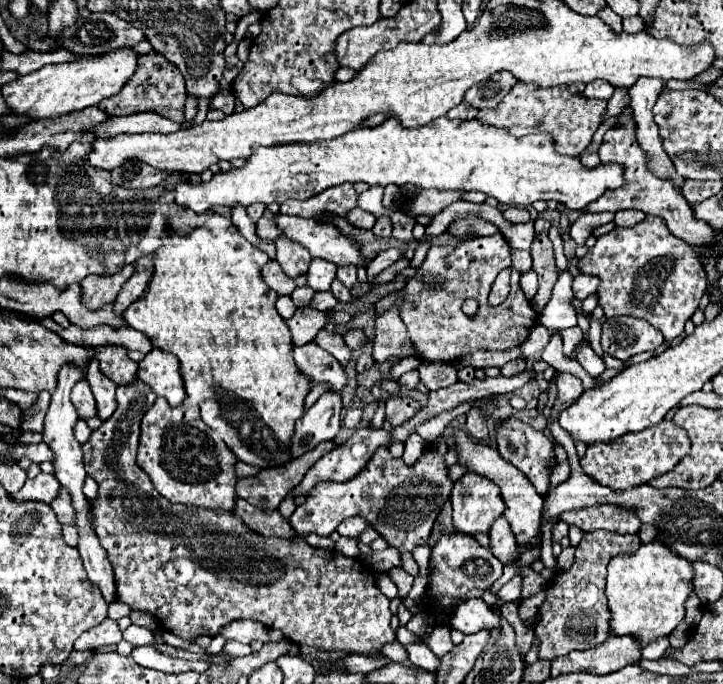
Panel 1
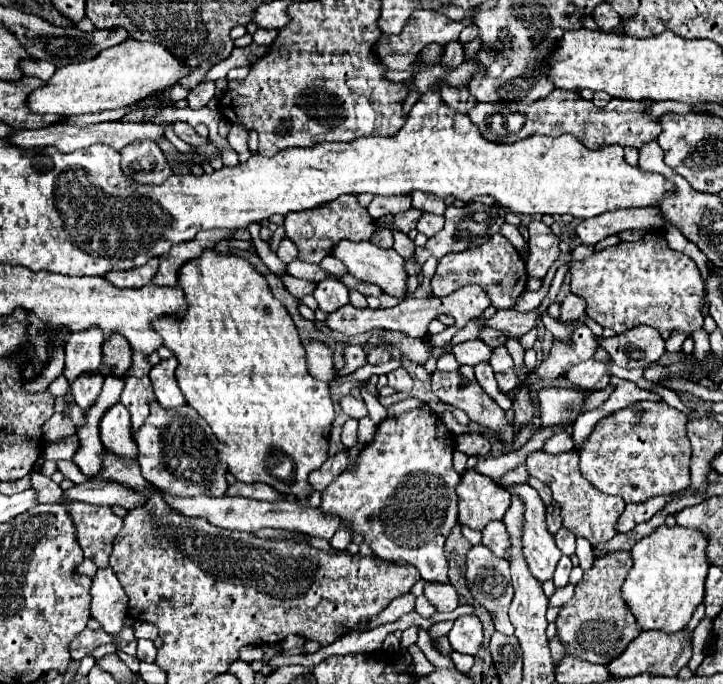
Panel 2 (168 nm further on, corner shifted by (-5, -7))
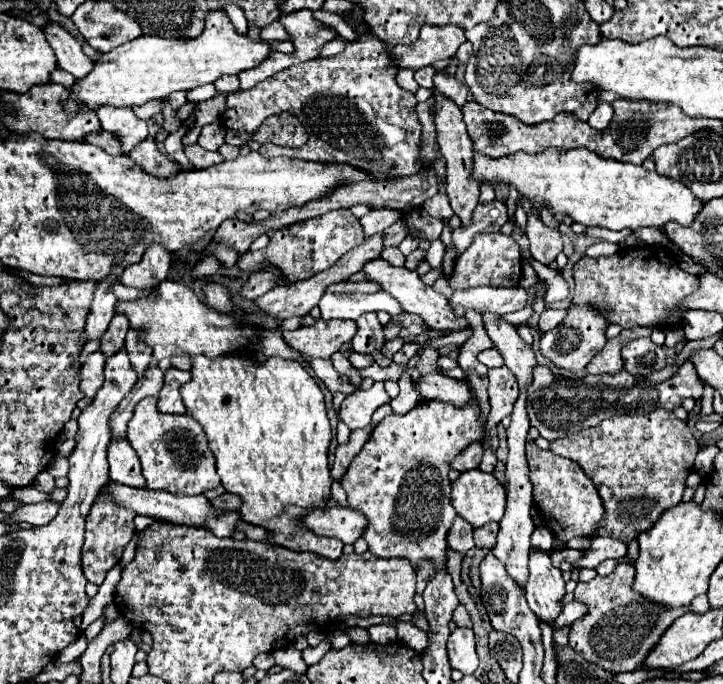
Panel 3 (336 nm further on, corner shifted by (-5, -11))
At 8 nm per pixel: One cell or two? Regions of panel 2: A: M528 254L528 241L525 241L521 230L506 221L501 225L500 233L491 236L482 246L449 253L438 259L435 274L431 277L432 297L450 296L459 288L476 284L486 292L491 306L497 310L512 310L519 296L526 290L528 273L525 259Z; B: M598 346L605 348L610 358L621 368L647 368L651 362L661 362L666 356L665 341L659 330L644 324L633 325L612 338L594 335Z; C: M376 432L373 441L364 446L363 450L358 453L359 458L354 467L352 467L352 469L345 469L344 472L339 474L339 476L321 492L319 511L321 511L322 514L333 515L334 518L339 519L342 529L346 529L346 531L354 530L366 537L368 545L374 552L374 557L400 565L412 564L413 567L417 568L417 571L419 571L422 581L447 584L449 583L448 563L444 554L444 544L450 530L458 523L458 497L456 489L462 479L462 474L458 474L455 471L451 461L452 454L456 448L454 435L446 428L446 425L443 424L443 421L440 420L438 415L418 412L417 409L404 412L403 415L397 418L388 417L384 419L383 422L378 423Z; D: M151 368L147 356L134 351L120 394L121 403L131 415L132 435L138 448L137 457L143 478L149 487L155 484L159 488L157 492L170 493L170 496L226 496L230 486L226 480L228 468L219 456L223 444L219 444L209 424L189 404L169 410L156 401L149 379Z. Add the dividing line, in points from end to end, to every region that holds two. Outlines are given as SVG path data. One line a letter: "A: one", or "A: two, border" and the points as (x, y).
A: two, border (499, 233), (511, 242), (524, 259)
B: one
C: one
D: two, border (155, 401), (153, 400), (149, 404), (149, 414), (133, 436)

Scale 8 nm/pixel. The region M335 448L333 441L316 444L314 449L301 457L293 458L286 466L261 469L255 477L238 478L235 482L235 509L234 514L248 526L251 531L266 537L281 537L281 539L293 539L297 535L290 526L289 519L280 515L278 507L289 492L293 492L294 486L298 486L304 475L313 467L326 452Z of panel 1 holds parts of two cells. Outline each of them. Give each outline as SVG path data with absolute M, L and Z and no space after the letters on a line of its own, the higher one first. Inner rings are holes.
M333 441L322 442L301 457L293 458L286 466L261 469L255 477L238 478L235 482L236 498L245 499L264 510L278 510L284 497L293 492L294 486L302 482L316 461L333 448Z
M237 498L233 511L251 531L255 531L264 538L293 539L297 535L290 526L289 519L282 517L278 510L264 510L255 507L245 499Z

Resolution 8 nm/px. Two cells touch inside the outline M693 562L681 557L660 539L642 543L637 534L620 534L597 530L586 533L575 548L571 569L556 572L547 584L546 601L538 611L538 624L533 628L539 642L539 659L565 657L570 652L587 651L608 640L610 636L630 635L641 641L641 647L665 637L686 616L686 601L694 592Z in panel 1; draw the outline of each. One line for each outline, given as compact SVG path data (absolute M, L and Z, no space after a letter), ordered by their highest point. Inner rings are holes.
M597 530L586 533L575 548L571 569L556 572L547 584L546 601L538 611L538 624L533 628L539 642L539 659L565 657L570 652L587 651L604 643L611 636L610 609L605 589L607 567L620 553L638 549L641 540L637 534L620 534Z
M652 539L649 543L642 543L637 550L620 555L611 559L607 567L606 597L611 613L610 627L611 636L630 635L641 641L641 647L653 641L665 637L674 631L675 627L684 620L686 616L686 601L694 592L694 568L693 562L681 557L670 546L664 544L660 539Z

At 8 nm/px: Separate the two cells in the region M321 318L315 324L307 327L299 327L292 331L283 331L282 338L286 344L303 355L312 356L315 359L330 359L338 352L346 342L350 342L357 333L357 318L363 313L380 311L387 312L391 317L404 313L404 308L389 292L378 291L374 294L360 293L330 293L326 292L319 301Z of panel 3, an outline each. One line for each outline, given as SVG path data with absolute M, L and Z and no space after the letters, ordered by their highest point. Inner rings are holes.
M378 291L374 294L330 293L326 292L319 301L322 320L354 320L363 313L387 312L391 317L404 313L404 308L389 292Z
M322 320L307 327L283 331L286 344L303 355L315 359L330 359L357 333L354 320Z

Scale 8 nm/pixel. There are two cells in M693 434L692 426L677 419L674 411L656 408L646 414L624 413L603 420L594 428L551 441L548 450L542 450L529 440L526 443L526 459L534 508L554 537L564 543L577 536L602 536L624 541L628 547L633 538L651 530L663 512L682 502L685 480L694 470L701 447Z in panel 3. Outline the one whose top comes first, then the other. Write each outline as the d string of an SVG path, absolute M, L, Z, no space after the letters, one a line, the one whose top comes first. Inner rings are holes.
M656 408L646 414L624 413L603 420L594 428L586 428L551 441L548 450L556 456L567 457L577 462L581 471L592 480L594 488L597 489L604 504L605 516L594 537L611 537L624 541L628 547L633 538L651 530L663 512L682 502L686 488L685 480L694 470L696 455L701 447L693 434L692 426L687 425L684 420L677 419L674 411Z
M531 440L526 443L526 459L533 488L534 508L554 537L564 543L577 536L594 537L605 516L605 508L592 480L581 471L577 462L556 456L550 450L542 450Z

